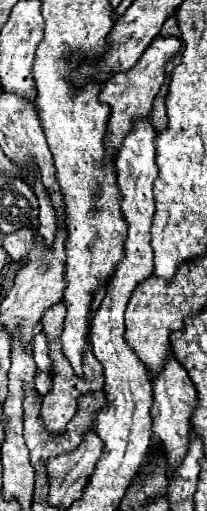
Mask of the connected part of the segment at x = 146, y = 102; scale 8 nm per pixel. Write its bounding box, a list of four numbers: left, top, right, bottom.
[101,36,181,156]

